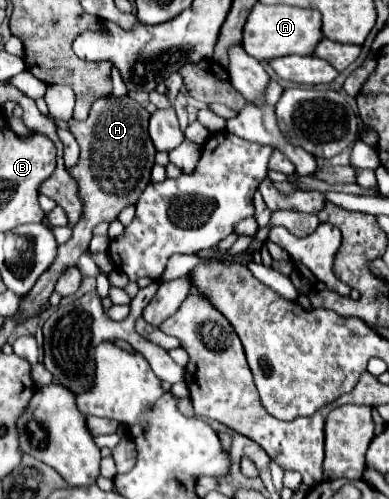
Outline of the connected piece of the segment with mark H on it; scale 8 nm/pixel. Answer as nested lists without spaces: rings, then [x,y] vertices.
[[[100,97],[94,101],[90,115],[86,121],[68,121],[68,129],[76,137],[80,145],[80,159],[74,165],[74,169],[68,169],[70,175],[78,183],[78,197],[82,199],[82,217],[72,227],[72,239],[58,247],[56,261],[42,273],[34,289],[26,295],[26,299],[20,305],[20,311],[26,315],[36,313],[40,307],[48,307],[48,297],[54,291],[54,285],[58,277],[78,263],[78,257],[88,251],[92,229],[100,221],[114,221],[120,211],[128,205],[136,205],[138,197],[150,183],[150,171],[154,165],[154,145],[148,135],[148,119],[150,113],[136,103],[132,97]]]

